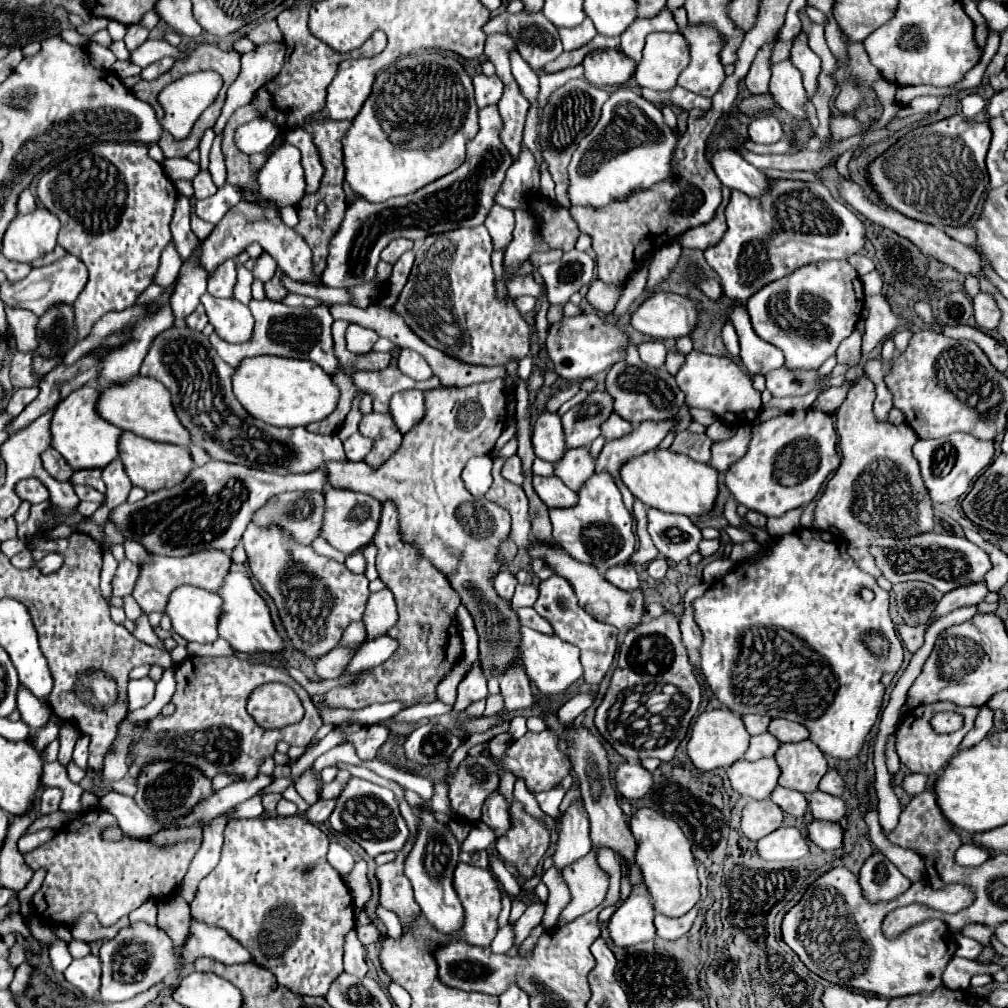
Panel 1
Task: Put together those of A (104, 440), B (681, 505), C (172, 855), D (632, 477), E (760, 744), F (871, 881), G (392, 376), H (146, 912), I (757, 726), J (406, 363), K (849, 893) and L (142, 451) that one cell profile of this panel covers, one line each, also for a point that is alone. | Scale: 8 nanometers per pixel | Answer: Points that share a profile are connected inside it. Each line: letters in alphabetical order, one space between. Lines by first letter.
A
B D
C
E
F
G
H
I
J
K
L

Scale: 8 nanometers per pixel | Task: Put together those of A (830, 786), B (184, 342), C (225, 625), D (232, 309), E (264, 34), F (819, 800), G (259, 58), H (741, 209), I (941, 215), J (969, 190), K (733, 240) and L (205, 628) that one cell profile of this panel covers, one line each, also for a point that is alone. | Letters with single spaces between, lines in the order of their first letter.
A
B
C
D
E
F
G
H K
I J
L

